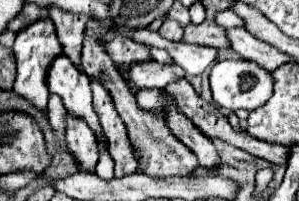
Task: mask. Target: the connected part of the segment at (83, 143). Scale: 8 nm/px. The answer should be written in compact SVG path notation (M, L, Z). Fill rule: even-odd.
M70 115L66 117L66 127L66 147L78 163L78 171L94 173L94 167L98 163L98 143L94 139L94 133L90 133L90 127L86 127L86 123Z

